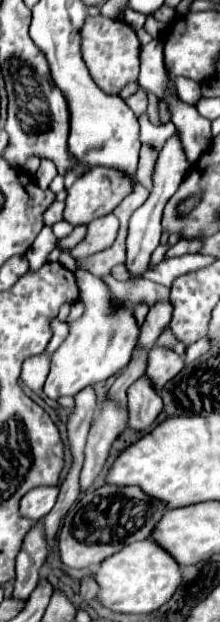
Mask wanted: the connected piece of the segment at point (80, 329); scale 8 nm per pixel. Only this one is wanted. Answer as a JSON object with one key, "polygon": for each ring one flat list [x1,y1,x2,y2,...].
{"polygon":[[81,268,75,270,75,278,79,288,79,302,85,306,85,312,79,320,69,324,69,336,57,348,57,352,51,354,51,370,45,380,45,396,49,398,75,396,85,386,93,386,117,374,129,364,137,342,139,328,133,312,125,304,113,300,103,278,97,278]]}

